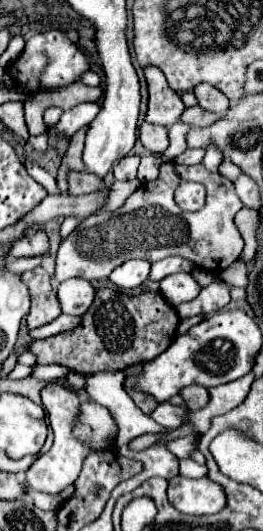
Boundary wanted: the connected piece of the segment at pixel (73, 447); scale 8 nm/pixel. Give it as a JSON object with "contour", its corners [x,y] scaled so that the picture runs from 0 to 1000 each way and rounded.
{"contour":[[[190,727],[160,734],[160,761],[183,776],[190,798],[205,798],[205,836],[175,855],[152,855],[129,874],[99,885],[99,908],[114,919],[175,930],[228,930],[243,919],[274,915],[304,896],[319,863],[350,851],[319,832],[281,821],[281,798],[304,787],[304,750],[236,727]]]}

